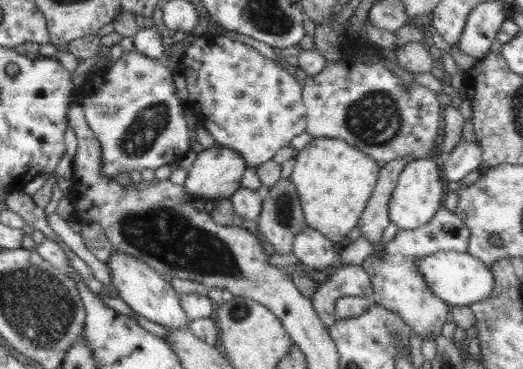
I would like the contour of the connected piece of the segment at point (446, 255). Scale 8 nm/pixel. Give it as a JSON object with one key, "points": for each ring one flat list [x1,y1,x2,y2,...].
{"points":[[468,251,436,252,416,261,418,272,422,272,428,287,450,306,470,306,478,303,494,291,494,274,490,266,470,255]]}

